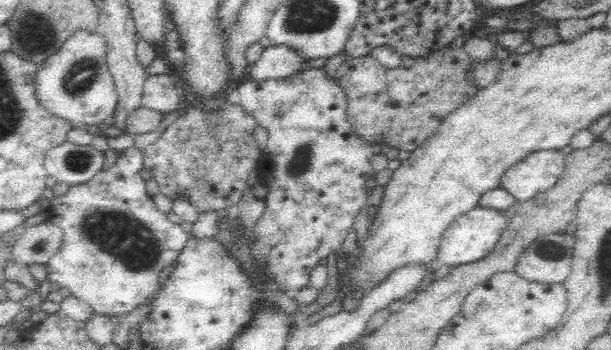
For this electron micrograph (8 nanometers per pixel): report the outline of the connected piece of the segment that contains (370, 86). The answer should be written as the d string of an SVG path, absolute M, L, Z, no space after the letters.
M445 44L425 56L414 57L413 63L406 68L383 67L378 60L369 55L354 59L345 59L333 75L335 86L343 91L346 98L345 118L353 132L372 144L388 145L399 150L415 150L427 136L439 126L447 114L467 102L477 90L477 64L464 47Z

